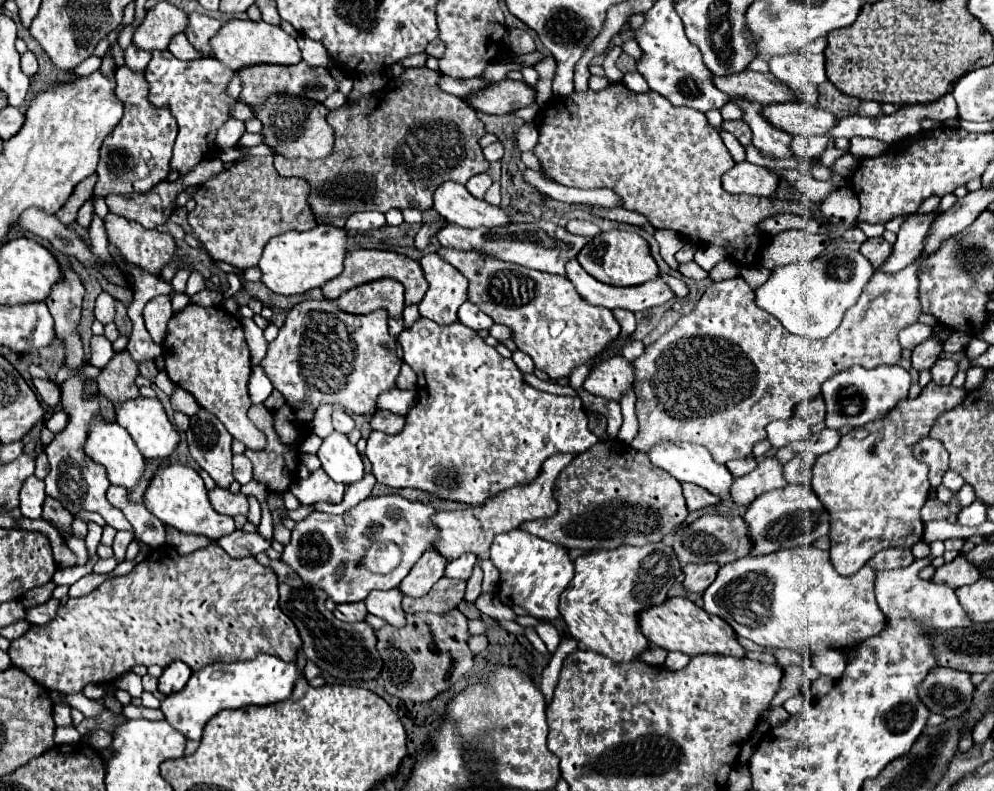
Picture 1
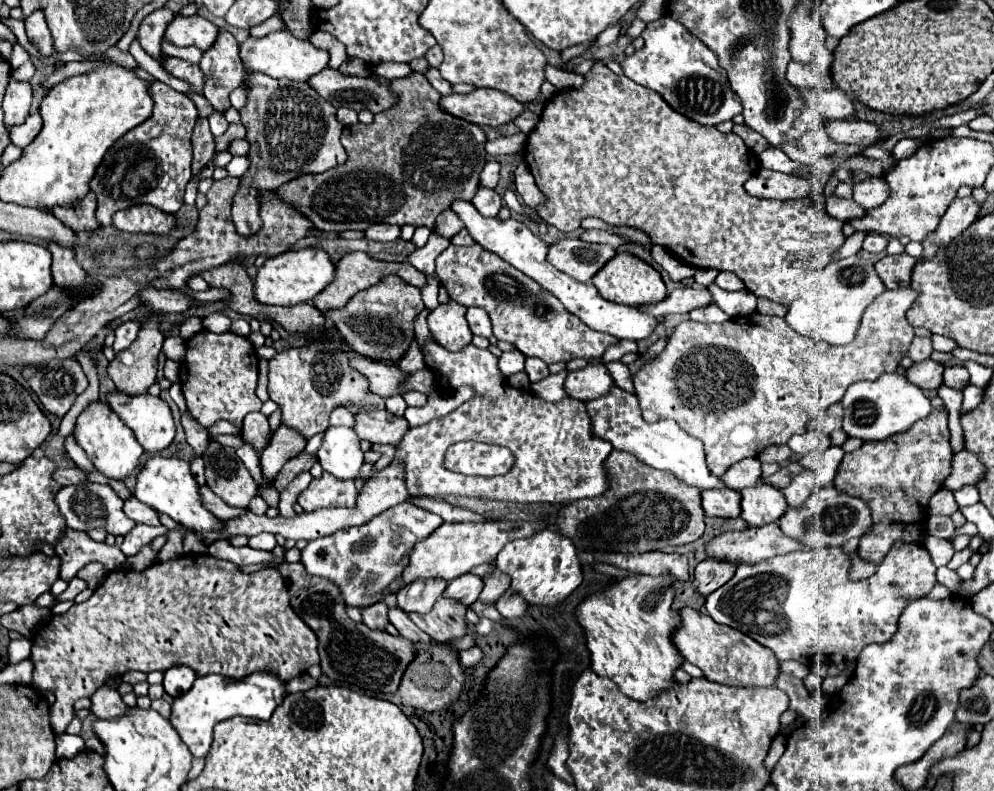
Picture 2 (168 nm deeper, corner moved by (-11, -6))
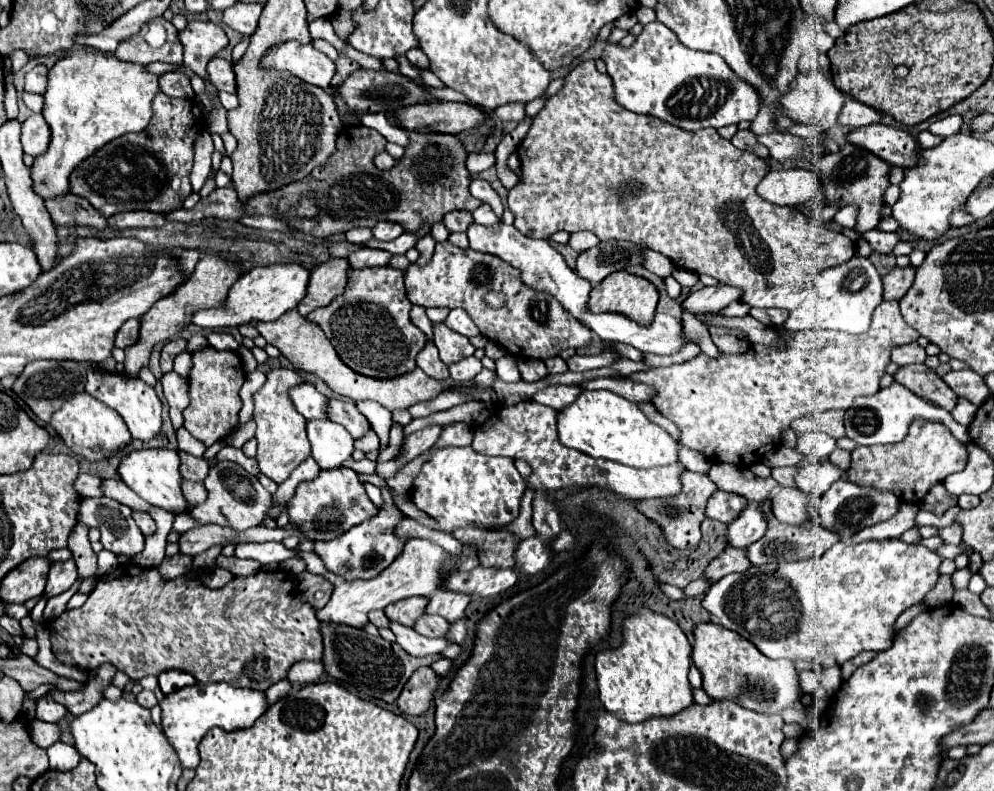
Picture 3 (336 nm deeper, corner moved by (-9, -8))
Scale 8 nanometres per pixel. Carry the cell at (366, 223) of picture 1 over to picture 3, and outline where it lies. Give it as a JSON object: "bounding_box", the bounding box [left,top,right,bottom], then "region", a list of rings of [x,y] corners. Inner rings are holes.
{"bounding_box":[372,221,404,241],"region":[[[380,221],[380,223],[372,229],[372,233],[374,233],[374,239],[378,239],[378,241],[392,241],[392,239],[396,239],[398,235],[402,235],[404,229],[402,229],[398,223],[392,223],[392,221]]]}

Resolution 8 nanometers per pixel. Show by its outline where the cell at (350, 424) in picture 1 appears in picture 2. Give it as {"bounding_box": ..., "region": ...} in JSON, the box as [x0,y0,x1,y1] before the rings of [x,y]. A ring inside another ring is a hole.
{"bounding_box":[330,407,354,427],"region":[[[336,407],[336,409],[330,413],[330,425],[354,427],[354,413],[348,411],[346,407]]]}

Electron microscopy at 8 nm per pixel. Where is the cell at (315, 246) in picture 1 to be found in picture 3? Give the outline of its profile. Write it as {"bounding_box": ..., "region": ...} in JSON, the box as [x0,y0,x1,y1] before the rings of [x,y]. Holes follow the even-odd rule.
{"bounding_box":[192,263,310,327],"region":[[[274,263],[264,267],[254,267],[244,273],[228,293],[224,307],[200,309],[192,315],[192,323],[200,327],[232,327],[244,325],[250,321],[274,321],[304,299],[306,287],[310,281],[310,271],[298,263]]]}

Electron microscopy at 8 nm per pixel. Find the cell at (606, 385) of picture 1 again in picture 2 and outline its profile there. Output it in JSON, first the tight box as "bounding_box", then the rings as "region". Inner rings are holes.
{"bounding_box":[564,363,614,401],"region":[[[588,363],[584,369],[568,373],[568,377],[564,381],[564,391],[570,399],[588,401],[588,399],[606,395],[606,391],[612,385],[614,385],[614,381],[602,363],[598,363],[598,365]]]}

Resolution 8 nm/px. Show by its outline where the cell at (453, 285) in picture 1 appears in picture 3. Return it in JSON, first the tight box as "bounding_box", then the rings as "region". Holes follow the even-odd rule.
{"bounding_box":[434,323,476,365],"region":[[[434,323],[434,343],[440,351],[440,359],[446,365],[460,361],[462,357],[470,357],[476,351],[468,337],[450,329],[446,323]]]}

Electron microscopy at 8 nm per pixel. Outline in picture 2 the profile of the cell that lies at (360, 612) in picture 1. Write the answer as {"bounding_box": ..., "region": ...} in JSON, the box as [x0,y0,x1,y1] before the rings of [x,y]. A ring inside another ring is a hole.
{"bounding_box":[362,601,388,629],"region":[[[384,601],[380,603],[374,603],[374,605],[368,605],[362,609],[362,619],[364,623],[370,627],[370,629],[384,629],[386,623],[388,623],[388,605]]]}

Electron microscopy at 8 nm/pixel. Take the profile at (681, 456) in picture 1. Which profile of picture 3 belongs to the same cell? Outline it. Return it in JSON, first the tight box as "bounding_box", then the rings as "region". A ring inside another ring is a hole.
{"bounding_box":[558,389,680,469],"region":[[[606,389],[584,391],[572,405],[562,409],[558,413],[558,437],[564,445],[590,457],[602,457],[638,469],[664,467],[680,461],[680,445],[666,429],[652,423],[636,403]]]}

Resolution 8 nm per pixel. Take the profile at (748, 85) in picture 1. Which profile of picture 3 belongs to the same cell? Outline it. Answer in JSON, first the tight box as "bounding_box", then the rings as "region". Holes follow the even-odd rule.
{"bounding_box":[838,99,880,127],"region":[[[848,99],[844,105],[842,105],[842,111],[838,115],[838,123],[846,125],[846,127],[862,127],[862,125],[872,125],[872,123],[878,123],[880,121],[880,113],[876,109],[870,109],[868,105],[862,105],[860,101],[856,99]]]}

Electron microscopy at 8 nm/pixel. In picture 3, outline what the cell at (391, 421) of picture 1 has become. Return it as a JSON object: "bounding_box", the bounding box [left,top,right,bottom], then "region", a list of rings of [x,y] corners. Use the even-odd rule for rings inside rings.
{"bounding_box":[330,399,372,439],"region":[[[330,399],[330,419],[340,423],[342,427],[346,427],[346,431],[354,439],[360,439],[368,431],[372,431],[368,419],[358,411],[354,401],[336,401],[336,399]]]}

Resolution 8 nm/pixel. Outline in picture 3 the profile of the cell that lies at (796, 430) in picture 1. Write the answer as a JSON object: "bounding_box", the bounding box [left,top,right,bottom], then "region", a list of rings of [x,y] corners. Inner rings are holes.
{"bounding_box":[796,431,836,461],"region":[[[820,431],[804,433],[798,437],[798,443],[796,443],[798,453],[816,461],[824,461],[834,449],[836,449],[836,439]]]}

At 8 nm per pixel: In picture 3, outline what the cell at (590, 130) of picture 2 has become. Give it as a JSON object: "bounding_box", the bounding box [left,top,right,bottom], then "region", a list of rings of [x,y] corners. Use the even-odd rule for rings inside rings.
{"bounding_box":[508,59,854,311],"region":[[[594,59],[582,61],[580,65],[576,65],[570,71],[570,75],[566,75],[566,85],[562,87],[560,93],[550,97],[548,103],[540,109],[538,117],[534,117],[534,123],[532,123],[530,131],[526,133],[526,137],[520,143],[520,149],[516,153],[520,157],[522,177],[520,177],[520,183],[516,187],[512,187],[510,193],[508,193],[508,207],[514,213],[514,227],[518,231],[526,233],[528,237],[548,239],[556,231],[574,233],[574,231],[584,231],[586,229],[586,231],[596,233],[600,237],[600,241],[616,241],[616,239],[632,241],[636,245],[644,245],[648,249],[654,249],[654,251],[670,257],[676,267],[694,271],[698,275],[704,273],[704,275],[710,275],[710,277],[718,279],[724,285],[732,285],[732,287],[742,289],[742,301],[752,305],[752,307],[780,307],[780,309],[788,309],[788,311],[796,309],[804,301],[804,297],[810,293],[812,281],[822,269],[846,263],[854,255],[854,241],[850,241],[846,235],[826,229],[822,223],[814,221],[812,217],[800,213],[794,207],[772,205],[772,203],[764,201],[756,193],[756,185],[770,171],[770,167],[768,167],[768,163],[764,159],[756,157],[754,153],[746,153],[742,149],[736,149],[728,139],[722,139],[716,129],[684,131],[684,129],[674,127],[674,125],[670,125],[666,121],[660,121],[658,117],[640,115],[640,113],[632,113],[632,111],[624,109],[622,105],[616,103],[612,77],[608,73],[600,73],[596,69],[596,61]],[[524,151],[526,151],[526,159],[524,159]],[[626,189],[634,189],[634,195],[626,195],[624,193]]]}

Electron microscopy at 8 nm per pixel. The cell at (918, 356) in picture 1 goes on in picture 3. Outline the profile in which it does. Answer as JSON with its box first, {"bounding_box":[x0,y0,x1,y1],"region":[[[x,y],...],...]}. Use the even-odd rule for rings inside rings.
{"bounding_box":[894,365,958,411],"region":[[[926,365],[900,367],[894,379],[902,383],[904,387],[908,387],[912,393],[920,395],[922,399],[932,401],[934,405],[944,407],[946,411],[952,411],[958,401],[954,391],[936,375],[936,371],[928,369]]]}

